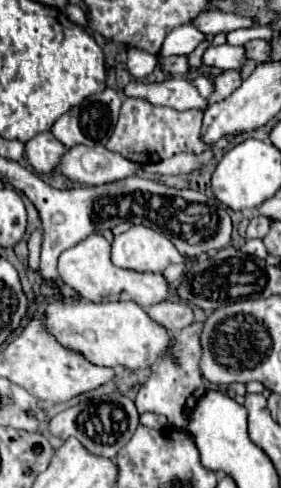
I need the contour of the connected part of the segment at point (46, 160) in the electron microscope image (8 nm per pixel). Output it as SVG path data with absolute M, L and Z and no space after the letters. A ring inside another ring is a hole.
M40 132L32 140L26 142L26 156L36 172L54 170L66 150L68 148L60 144L50 132Z

